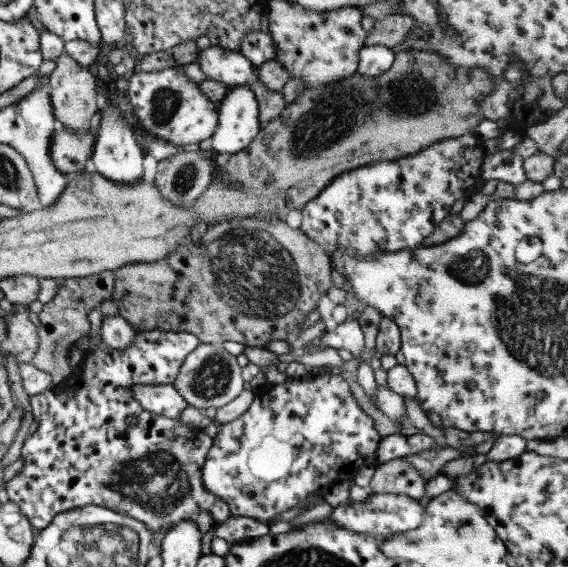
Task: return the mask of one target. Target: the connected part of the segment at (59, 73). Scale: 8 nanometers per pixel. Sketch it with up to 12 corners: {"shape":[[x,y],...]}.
{"shape":[[67,53],[48,75],[53,114],[87,133],[97,115],[96,77]]}

